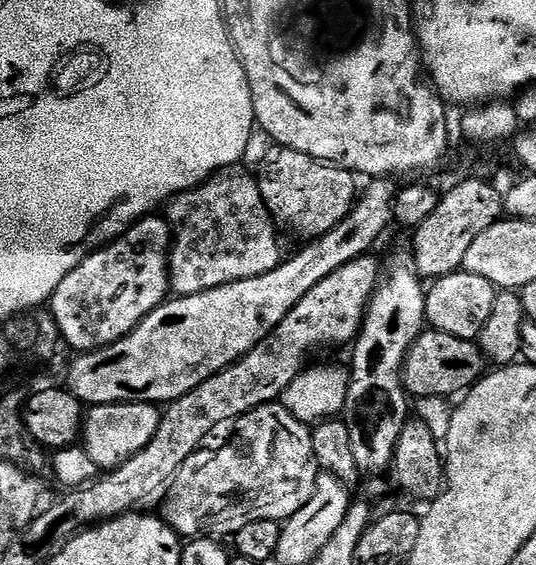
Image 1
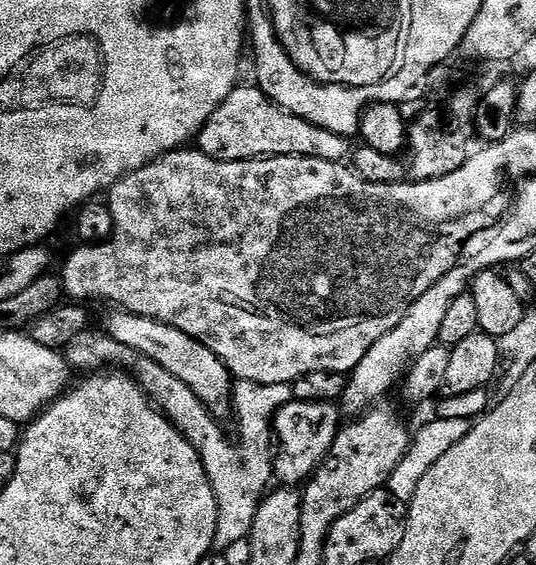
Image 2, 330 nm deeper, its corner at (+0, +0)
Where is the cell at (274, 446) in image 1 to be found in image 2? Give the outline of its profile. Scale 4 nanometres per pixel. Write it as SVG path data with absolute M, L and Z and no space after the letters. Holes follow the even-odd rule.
M293 400L291 404L283 404L276 411L274 421L275 435L278 437L279 443L281 440L285 444L284 453L281 456L279 453L274 460L275 479L280 480L279 483L284 486L303 485L326 458L341 420L341 411L335 403Z

